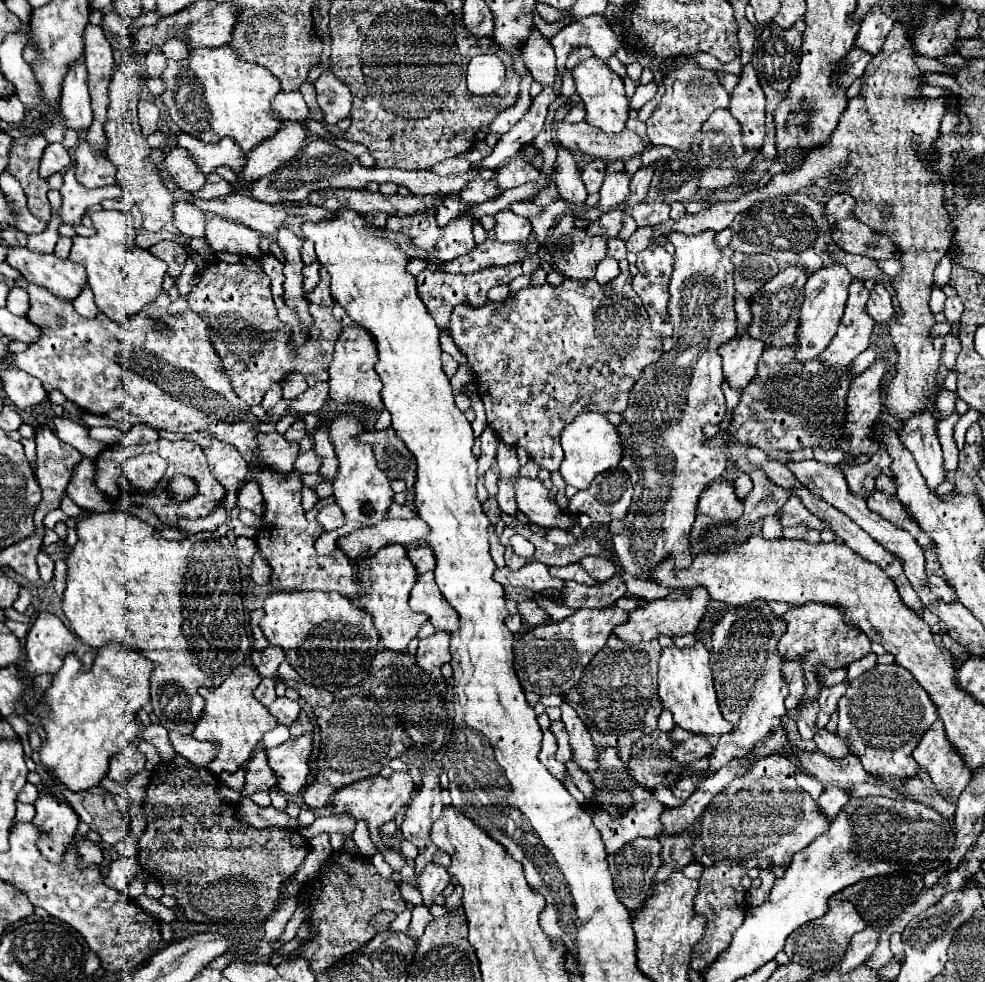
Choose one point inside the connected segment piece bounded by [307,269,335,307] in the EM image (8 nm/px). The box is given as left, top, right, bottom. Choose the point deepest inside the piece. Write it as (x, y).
(321, 295)

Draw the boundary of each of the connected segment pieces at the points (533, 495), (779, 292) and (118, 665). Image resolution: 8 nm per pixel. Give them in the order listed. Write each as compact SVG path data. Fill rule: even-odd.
M519 477L515 483L515 501L517 507L539 527L553 525L569 531L577 517L569 511L563 511L555 499L549 499L549 491L539 479Z
M787 267L785 271L777 273L773 279L769 279L749 301L753 311L753 323L751 323L751 335L757 339L763 339L767 347L773 345L789 345L795 341L795 331L799 331L799 303L803 297L803 287L807 283L807 271L803 267Z
M119 643L101 647L89 671L83 669L79 655L65 655L63 667L43 693L49 709L39 715L47 733L39 757L71 791L97 787L101 777L107 775L109 757L141 735L137 711L149 701L151 671L155 671L155 663L151 663L143 651L119 647Z

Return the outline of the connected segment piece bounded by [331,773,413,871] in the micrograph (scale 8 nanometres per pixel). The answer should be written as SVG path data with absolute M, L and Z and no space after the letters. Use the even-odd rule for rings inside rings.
M393 773L389 779L381 777L381 775L375 775L375 777L367 777L367 779L361 779L361 781L355 781L347 787L343 787L341 791L337 791L331 799L331 805L333 805L333 813L335 815L341 815L341 813L349 813L351 817L355 817L357 821L363 819L367 825L369 825L369 831L371 831L371 839L375 843L377 849L385 849L385 861L393 867L393 871L401 871L407 863L407 859L401 855L401 853L393 853L385 847L385 843L381 841L379 837L379 827L391 819L397 817L397 813L405 807L405 803L411 799L411 793L413 793L413 781L409 777L409 773Z

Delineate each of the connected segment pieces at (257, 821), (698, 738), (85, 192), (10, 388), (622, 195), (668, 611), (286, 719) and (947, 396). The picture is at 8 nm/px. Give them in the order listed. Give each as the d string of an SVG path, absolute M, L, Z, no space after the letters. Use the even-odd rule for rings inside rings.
M243 797L239 801L239 819L255 829L265 829L265 827L291 827L297 829L299 823L297 819L289 817L285 811L277 811L275 807L259 807L255 805L249 797Z
M695 735L687 741L683 741L681 745L677 745L671 755L679 761L679 763L693 763L695 759L701 759L701 757L707 757L711 755L713 751L713 745L709 743L709 739L705 735Z
M71 165L63 175L63 207L61 207L61 219L67 225L79 223L85 215L87 207L101 203L103 199L123 199L123 191L119 187L101 187L101 189L87 189L75 179L75 165Z
M7 369L3 371L1 377L5 381L5 393L17 409L41 405L47 401L47 391L33 375L27 375L25 371L19 369Z
M627 173L605 175L603 187L599 191L601 209L607 211L607 209L611 209L617 203L625 203L627 197L629 197L629 185L631 185L631 175L627 175Z
M693 587L689 593L679 595L679 591L671 591L667 597L651 601L645 607L635 609L629 615L629 621L625 625L615 627L615 635L627 643L641 643L641 641L649 641L657 635L687 635L687 633L695 633L703 615L707 613L707 607L711 603L711 595L705 587Z
M277 697L271 705L269 705L269 713L281 723L281 725L291 725L297 715L301 711L299 701L293 701L289 697Z
M943 389L943 391L939 393L937 403L935 403L935 405L939 407L939 421L943 421L945 417L949 417L949 415L953 413L955 401L957 401L957 395L955 395L955 393L951 393L951 391L947 391L947 389Z

